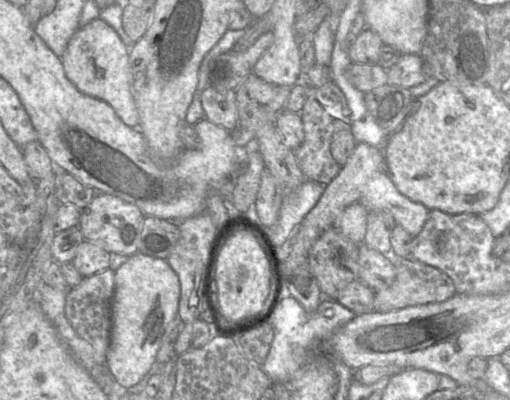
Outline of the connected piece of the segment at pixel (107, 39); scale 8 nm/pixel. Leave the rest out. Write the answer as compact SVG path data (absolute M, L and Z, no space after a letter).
M95 19L77 30L61 57L66 77L83 94L107 102L128 127L139 128L139 113L132 94L128 49L105 21Z

